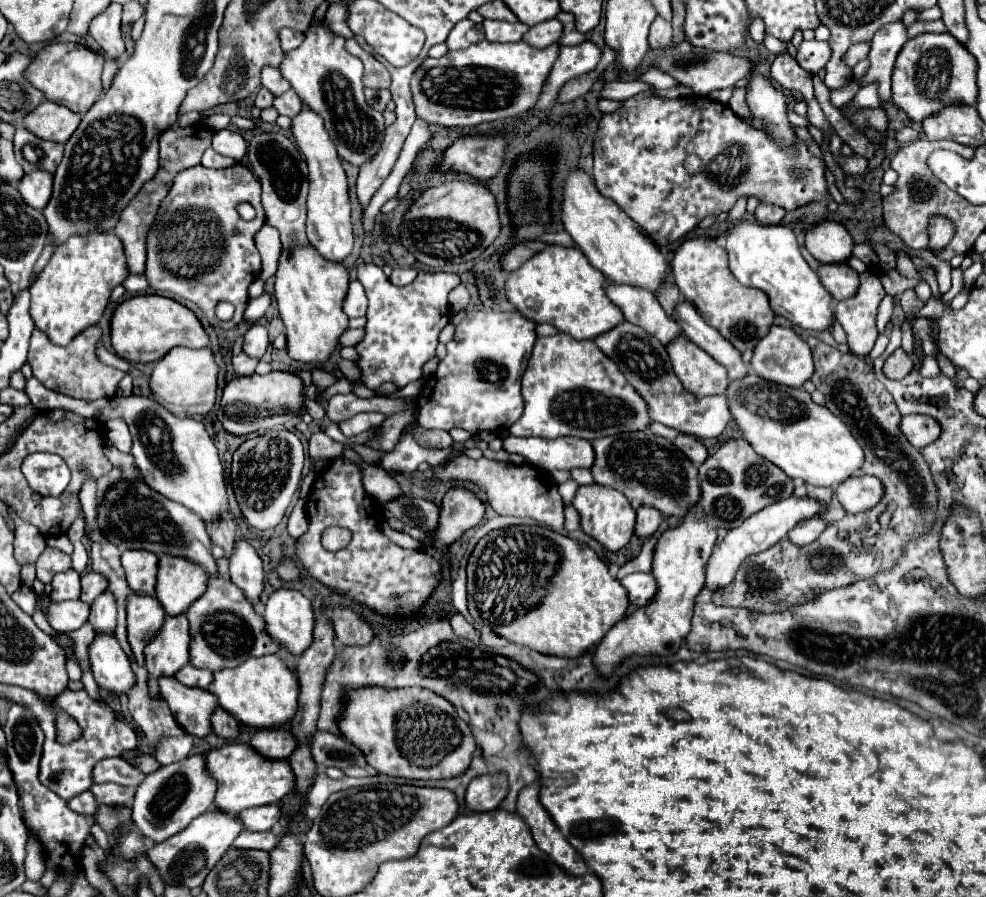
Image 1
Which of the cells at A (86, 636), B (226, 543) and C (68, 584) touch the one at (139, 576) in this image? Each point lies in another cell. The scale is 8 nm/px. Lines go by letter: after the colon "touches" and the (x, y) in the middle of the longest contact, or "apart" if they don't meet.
A: apart
B: apart
C: apart

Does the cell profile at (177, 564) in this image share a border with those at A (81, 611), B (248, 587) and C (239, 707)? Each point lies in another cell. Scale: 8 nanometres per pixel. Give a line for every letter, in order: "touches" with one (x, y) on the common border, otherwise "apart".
A: apart
B: apart
C: apart

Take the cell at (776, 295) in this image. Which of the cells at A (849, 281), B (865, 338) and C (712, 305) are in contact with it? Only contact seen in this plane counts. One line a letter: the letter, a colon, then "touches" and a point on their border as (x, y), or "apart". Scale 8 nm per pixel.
A: touches (824, 287)
B: touches (834, 310)
C: touches (745, 285)

